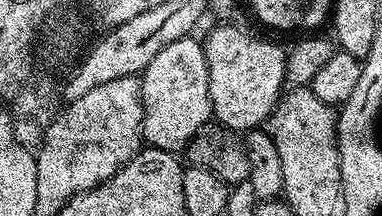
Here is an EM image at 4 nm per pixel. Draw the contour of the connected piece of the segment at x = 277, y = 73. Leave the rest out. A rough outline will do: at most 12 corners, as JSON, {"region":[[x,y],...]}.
{"region":[[238,25],[202,48],[212,115],[261,128],[286,87],[286,56]]}

